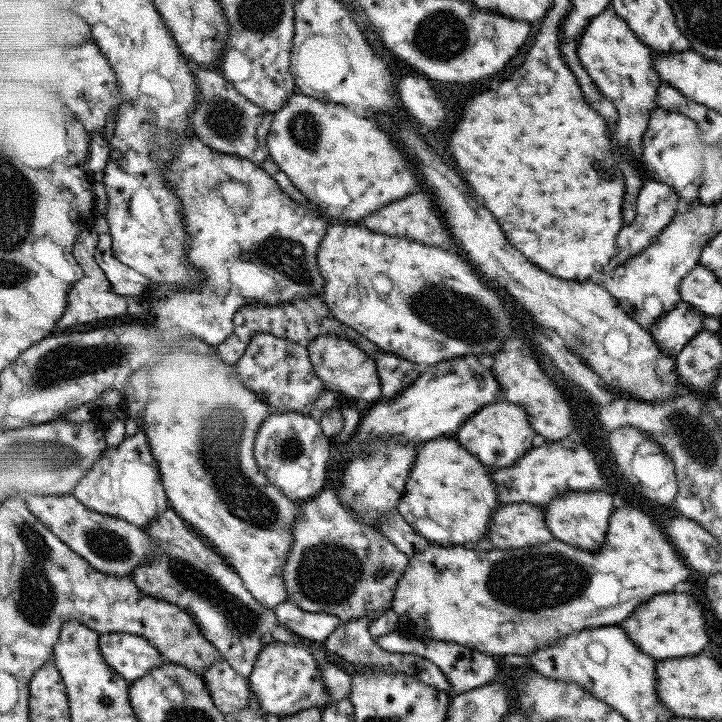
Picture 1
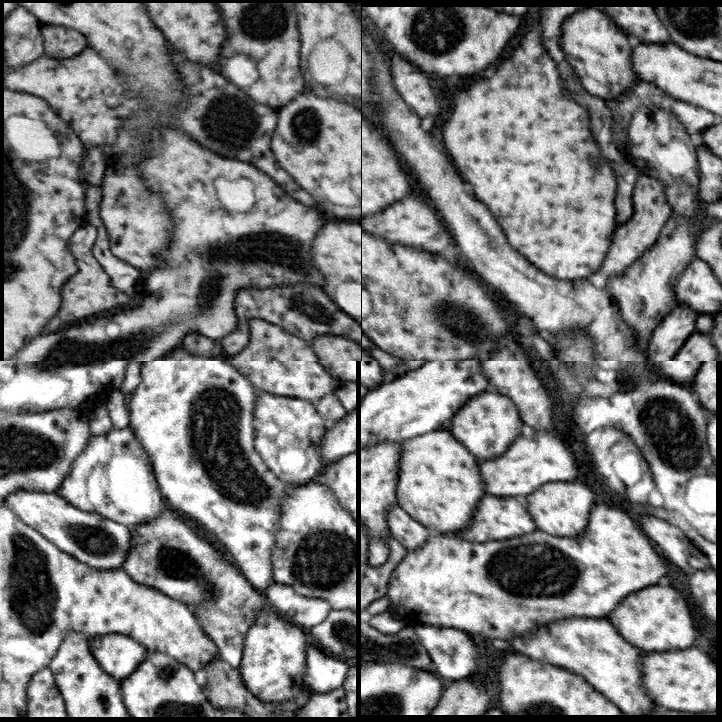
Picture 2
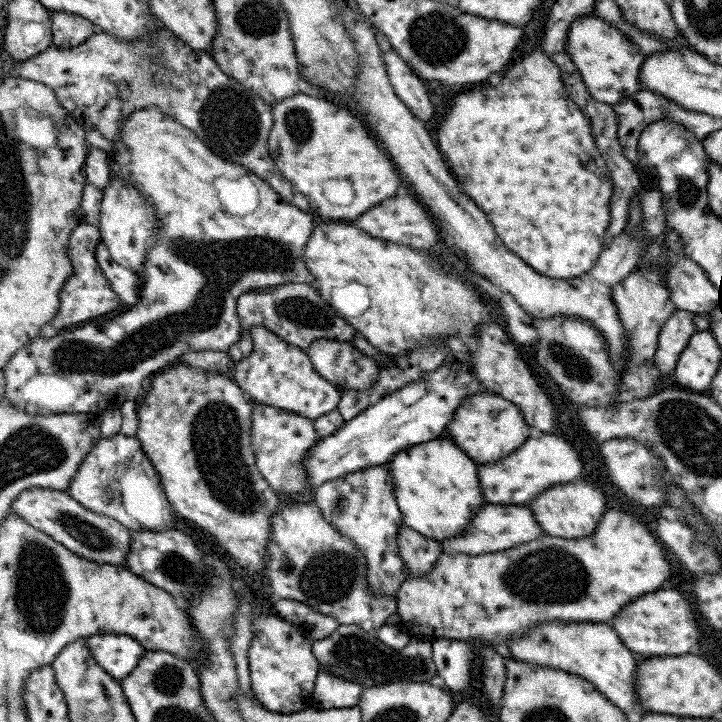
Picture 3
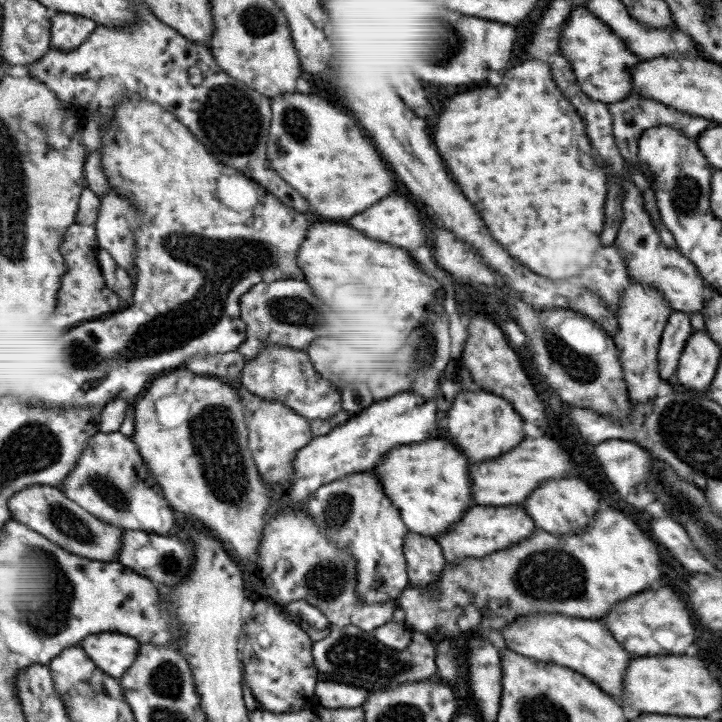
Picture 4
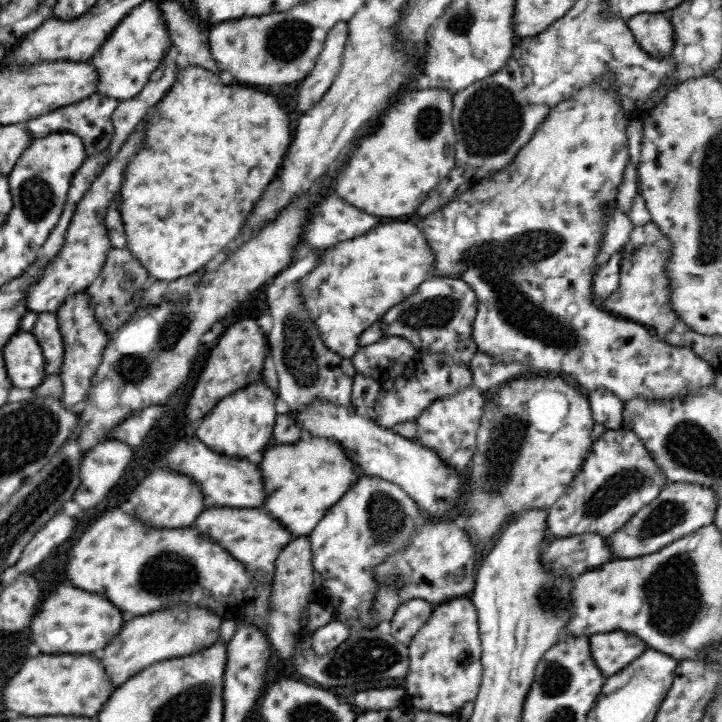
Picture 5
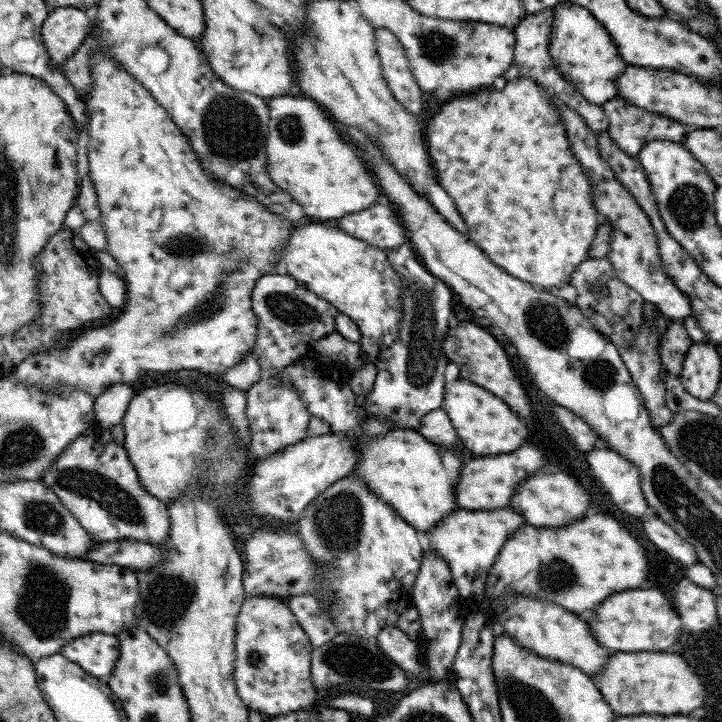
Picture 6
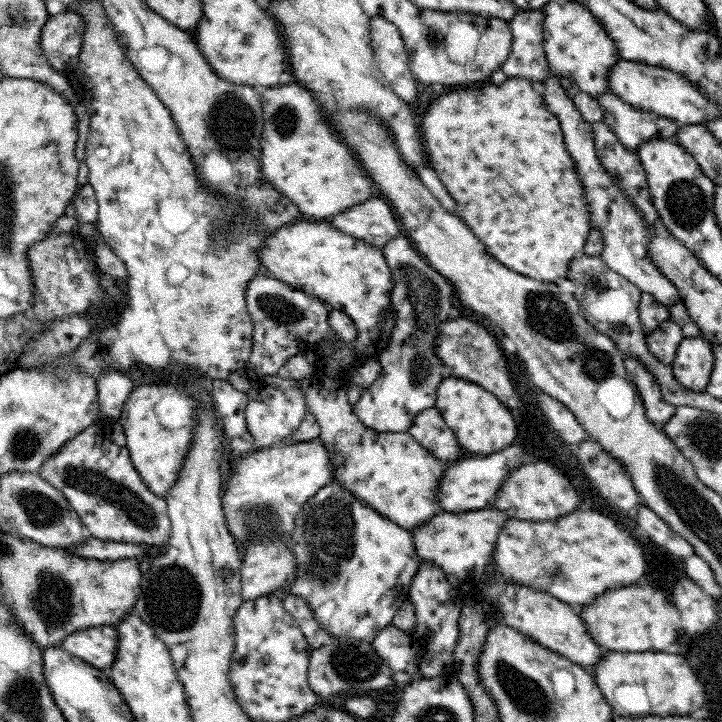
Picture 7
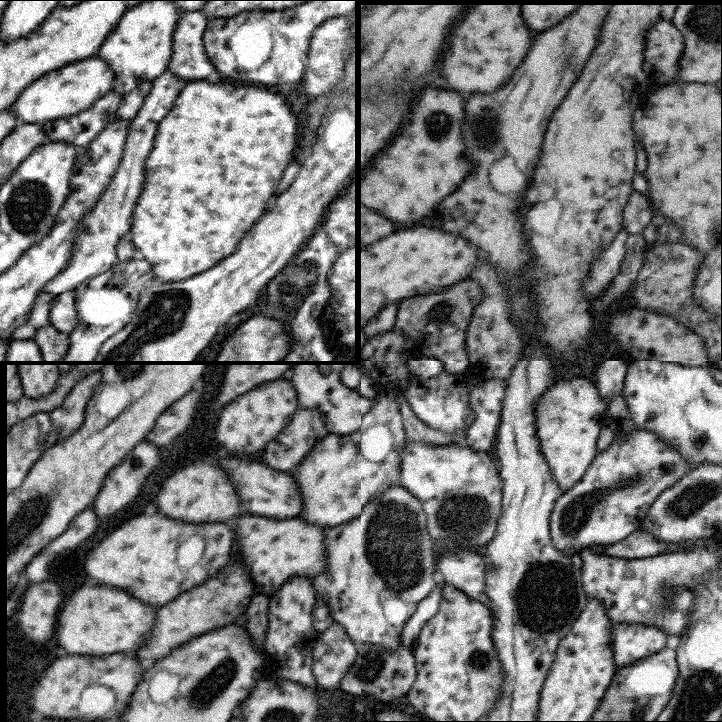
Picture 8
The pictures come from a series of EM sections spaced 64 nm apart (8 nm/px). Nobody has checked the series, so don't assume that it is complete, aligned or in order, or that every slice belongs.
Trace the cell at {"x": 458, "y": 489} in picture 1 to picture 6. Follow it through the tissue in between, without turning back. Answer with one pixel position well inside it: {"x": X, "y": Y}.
{"x": 420, "y": 480}

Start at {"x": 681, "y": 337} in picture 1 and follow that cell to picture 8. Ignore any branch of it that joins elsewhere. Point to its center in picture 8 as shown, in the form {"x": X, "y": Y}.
{"x": 51, "y": 344}

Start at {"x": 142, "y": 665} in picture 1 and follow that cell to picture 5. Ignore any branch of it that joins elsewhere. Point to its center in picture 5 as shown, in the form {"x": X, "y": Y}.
{"x": 610, "y": 651}

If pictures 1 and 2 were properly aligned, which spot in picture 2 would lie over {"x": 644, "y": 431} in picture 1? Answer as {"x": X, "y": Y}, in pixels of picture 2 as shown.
{"x": 624, "y": 426}

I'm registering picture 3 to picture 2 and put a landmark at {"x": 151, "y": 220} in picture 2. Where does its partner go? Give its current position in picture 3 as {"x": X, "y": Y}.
{"x": 153, "y": 223}

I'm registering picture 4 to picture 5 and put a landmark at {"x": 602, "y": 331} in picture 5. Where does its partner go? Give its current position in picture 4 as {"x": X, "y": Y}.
{"x": 119, "y": 331}

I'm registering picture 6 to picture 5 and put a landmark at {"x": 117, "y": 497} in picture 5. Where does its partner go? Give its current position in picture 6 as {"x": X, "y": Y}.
{"x": 608, "y": 502}

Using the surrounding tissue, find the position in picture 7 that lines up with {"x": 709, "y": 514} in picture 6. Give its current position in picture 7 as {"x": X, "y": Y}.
{"x": 707, "y": 508}

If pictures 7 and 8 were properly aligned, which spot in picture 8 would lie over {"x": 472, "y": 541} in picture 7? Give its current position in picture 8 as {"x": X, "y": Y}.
{"x": 255, "y": 545}

